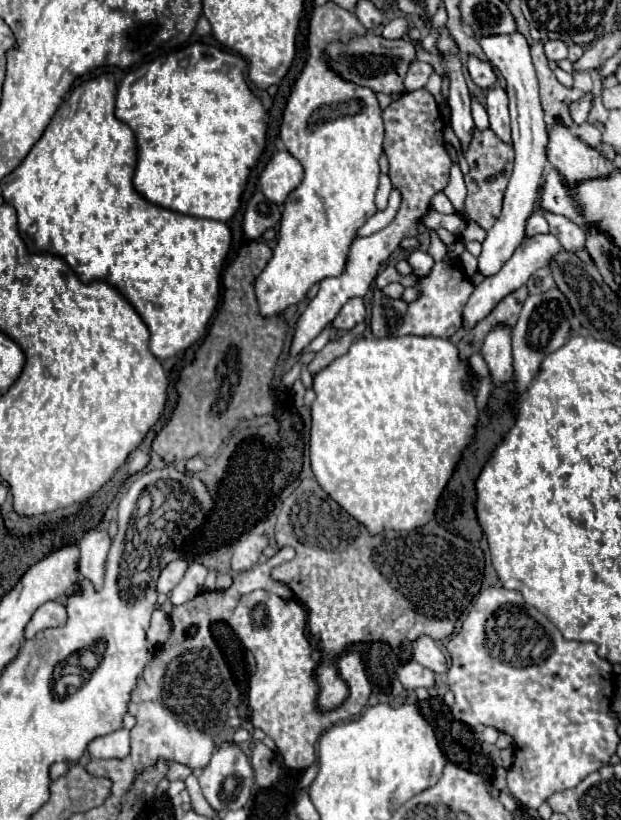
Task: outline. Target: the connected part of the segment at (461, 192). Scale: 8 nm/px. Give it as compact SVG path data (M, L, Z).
M453 164L451 174L449 174L449 184L445 186L445 194L453 202L453 206L461 212L461 206L463 206L463 200L465 200L465 194L467 194L467 188L461 186L459 176L461 176L461 170L455 170L455 164Z

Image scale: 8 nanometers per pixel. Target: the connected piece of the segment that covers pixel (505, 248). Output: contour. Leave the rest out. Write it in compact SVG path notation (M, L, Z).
M513 32L509 36L493 36L493 38L479 38L479 44L491 64L503 74L507 80L507 94L509 94L509 110L511 110L511 132L513 132L513 146L515 146L515 168L513 176L509 180L509 186L505 190L503 200L503 212L495 226L487 232L487 238L483 240L483 250L479 256L479 274L485 278L495 276L501 266L513 256L515 248L525 238L525 222L535 210L537 190L543 178L543 170L547 166L545 158L545 120L543 120L543 108L539 102L539 88L537 88L537 76L535 68L529 56L529 44L519 34Z

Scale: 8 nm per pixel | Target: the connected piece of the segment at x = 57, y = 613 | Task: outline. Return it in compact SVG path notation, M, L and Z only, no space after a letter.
M45 602L31 618L29 626L25 628L25 638L33 638L37 632L45 628L63 626L67 622L67 610L59 602Z

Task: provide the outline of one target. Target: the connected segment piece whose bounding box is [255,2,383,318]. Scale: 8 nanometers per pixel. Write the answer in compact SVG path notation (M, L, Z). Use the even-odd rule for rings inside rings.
M335 2L317 6L311 14L309 20L311 56L291 90L281 120L281 134L279 134L287 152L301 162L305 176L299 188L295 188L285 202L277 244L273 248L273 258L267 262L263 272L255 278L259 314L265 318L281 314L289 306L299 304L307 296L309 288L321 282L323 278L339 276L345 270L349 246L357 236L357 230L375 214L379 156L383 152L383 120L381 120L379 102L373 90L353 86L351 82L341 82L337 74L329 74L329 70L321 66L321 50L325 50L329 42L335 42L337 38L353 38L353 34L365 34L365 32L367 30L365 26L361 26L357 16L349 10L339 8Z

